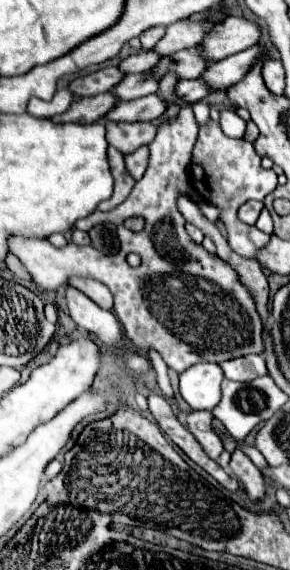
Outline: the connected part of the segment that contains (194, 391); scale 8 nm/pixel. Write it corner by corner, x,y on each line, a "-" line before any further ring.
198,363
192,365
188,371
184,371
180,375
180,395
184,397
184,401
192,407
192,409
204,409
204,411
212,411
218,403
220,403
220,383
222,383
224,375
220,365
216,363

